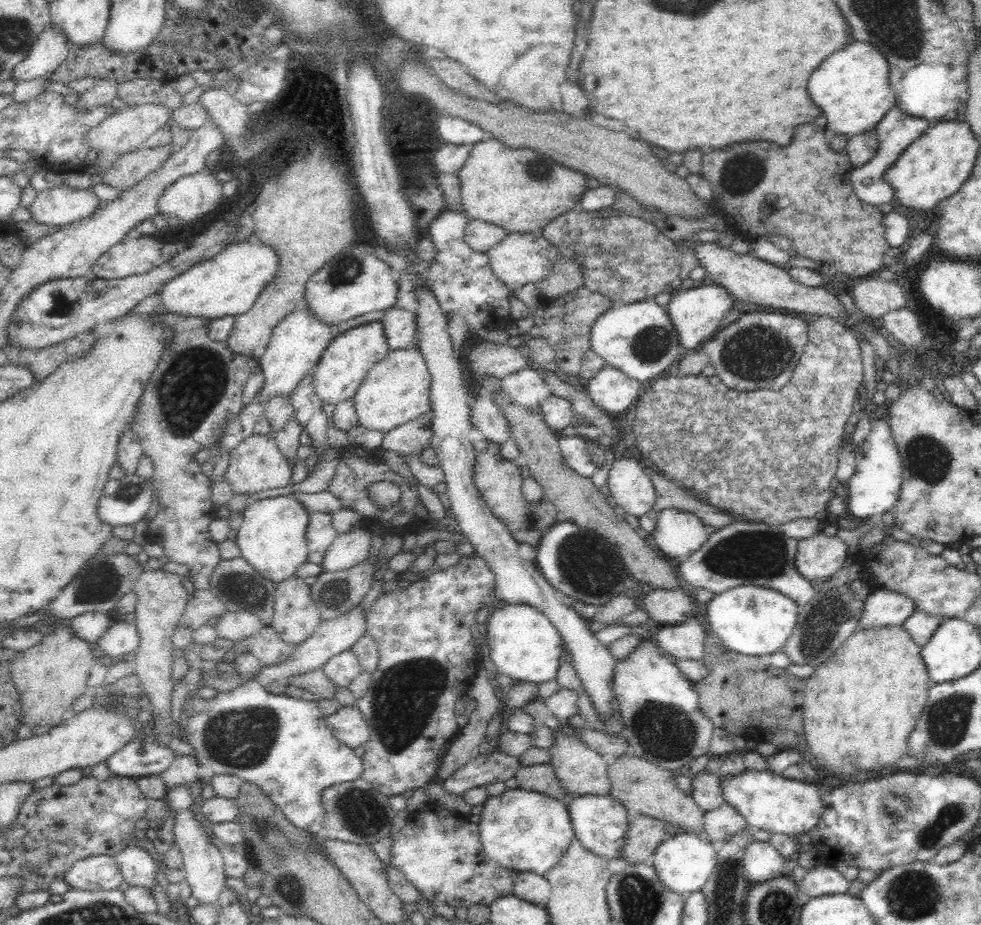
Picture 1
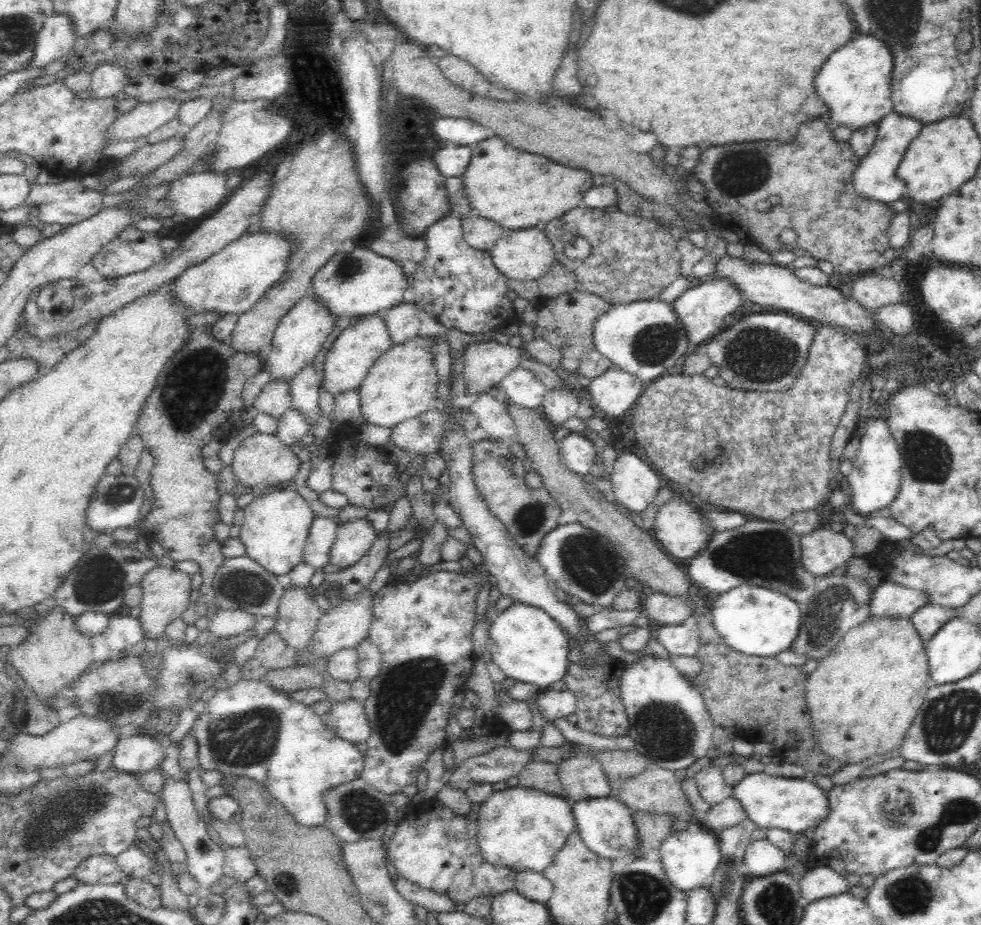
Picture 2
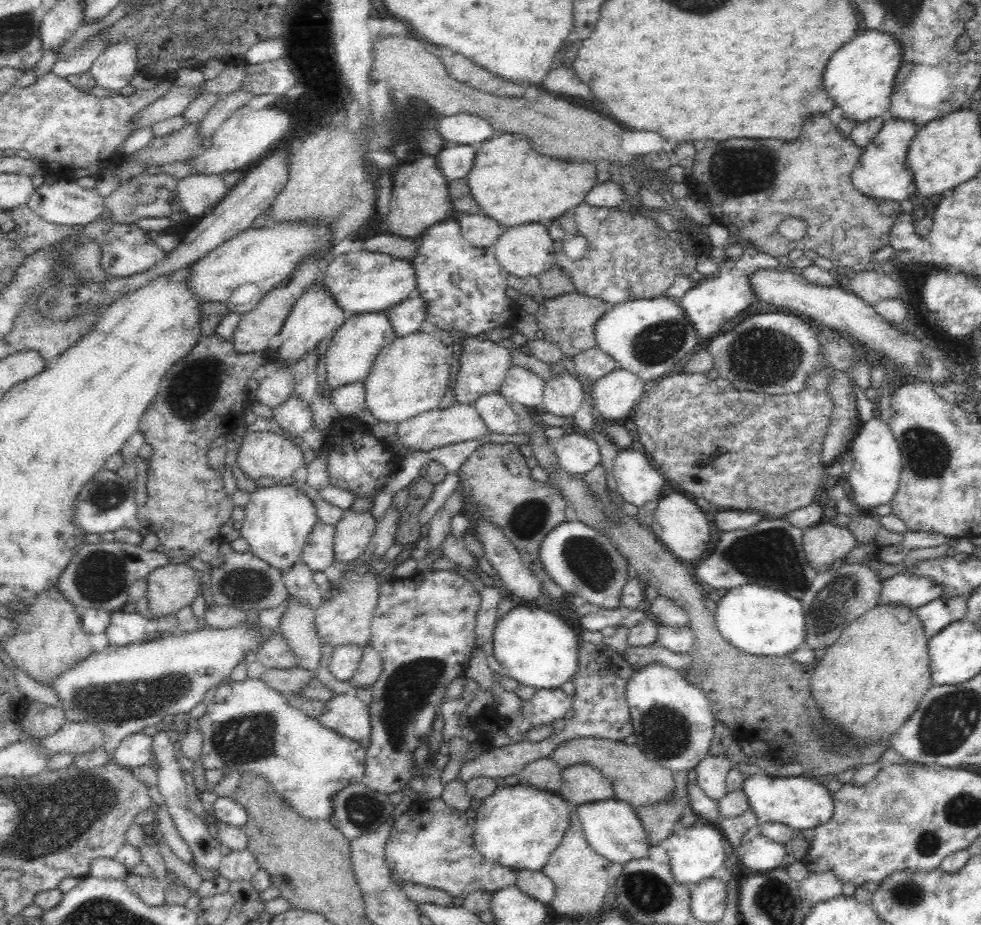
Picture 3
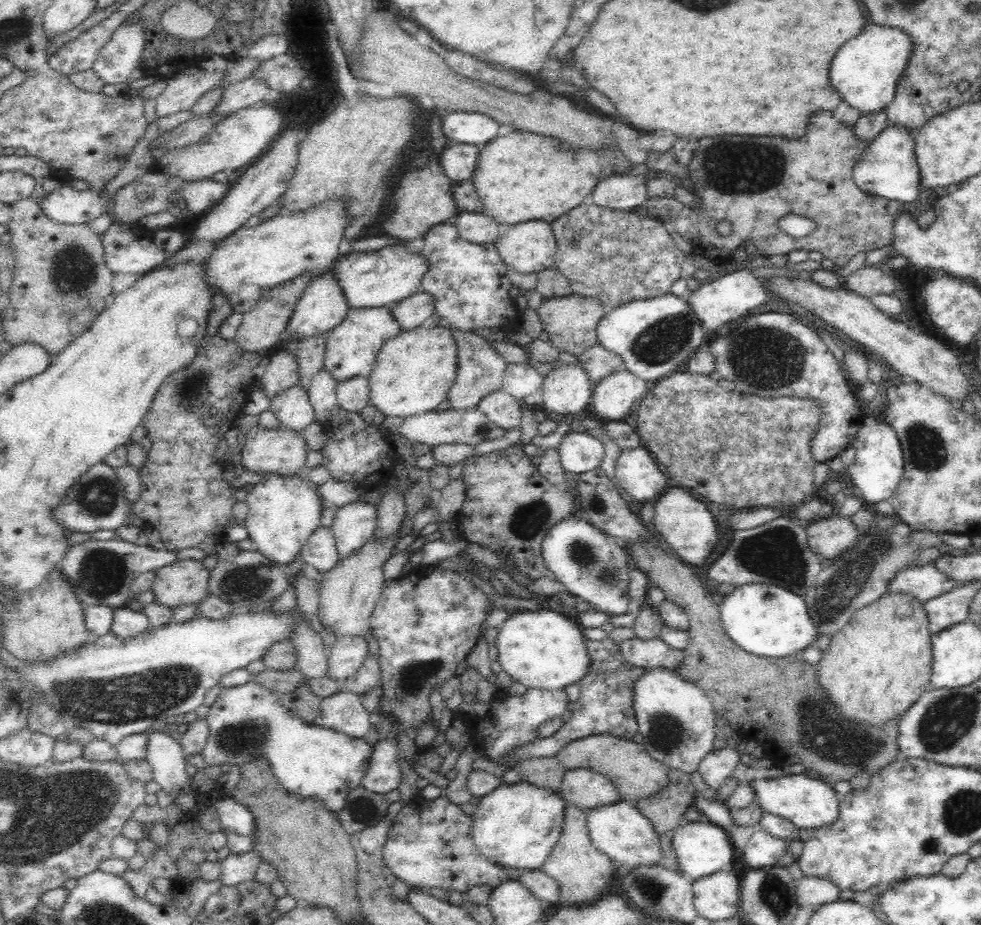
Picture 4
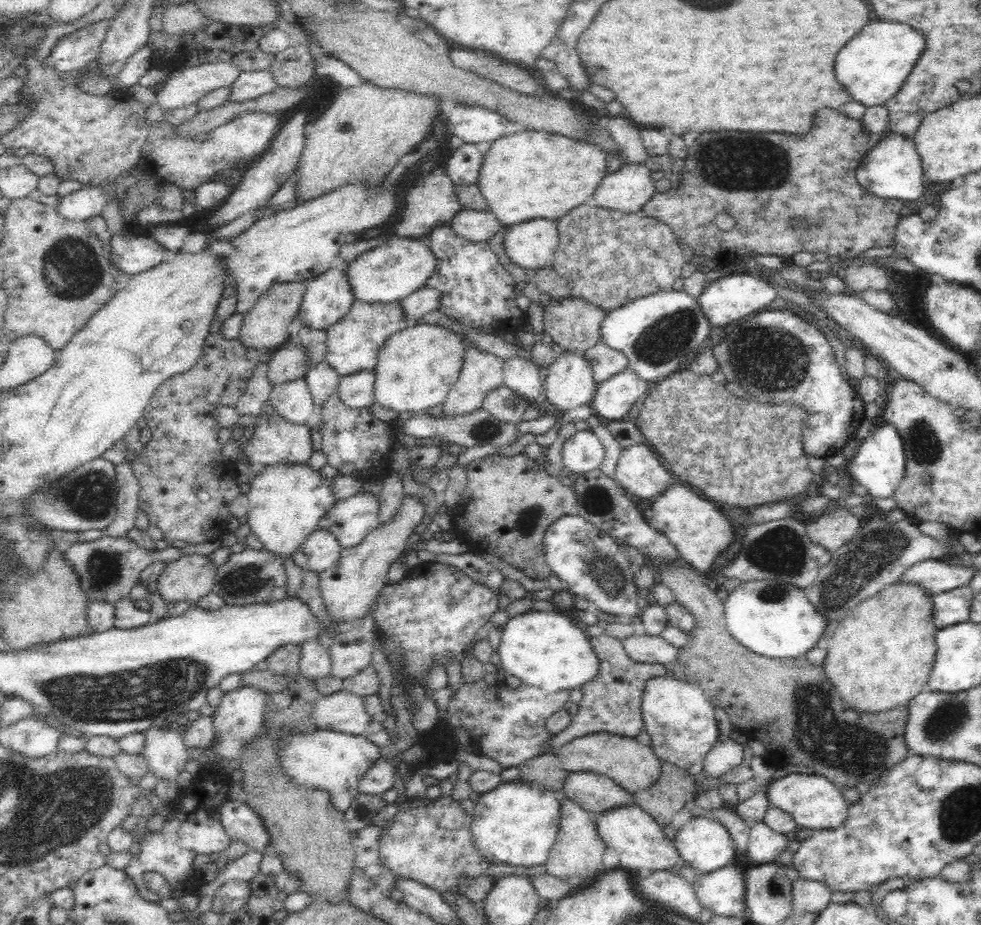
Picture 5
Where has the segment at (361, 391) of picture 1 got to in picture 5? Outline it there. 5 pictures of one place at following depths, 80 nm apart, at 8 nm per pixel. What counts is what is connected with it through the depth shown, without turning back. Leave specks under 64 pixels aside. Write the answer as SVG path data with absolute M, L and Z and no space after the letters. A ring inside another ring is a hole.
M426 322L389 336L380 349L375 367L374 402L394 412L427 412L444 402L462 368L464 345L460 335Z

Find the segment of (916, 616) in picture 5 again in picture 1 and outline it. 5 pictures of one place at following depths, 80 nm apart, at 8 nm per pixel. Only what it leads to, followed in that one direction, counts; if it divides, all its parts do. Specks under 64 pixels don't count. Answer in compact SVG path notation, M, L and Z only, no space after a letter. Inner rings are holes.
M902 625L853 633L840 650L817 666L806 679L803 735L814 759L813 766L837 778L896 766L896 762L909 755L908 739L922 716L930 685L921 647L912 641Z

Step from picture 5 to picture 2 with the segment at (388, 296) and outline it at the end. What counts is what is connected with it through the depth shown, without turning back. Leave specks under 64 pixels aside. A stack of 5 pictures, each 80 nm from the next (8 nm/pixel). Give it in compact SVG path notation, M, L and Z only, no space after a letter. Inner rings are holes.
M356 248L352 252L338 251L314 276L312 297L328 309L330 315L340 318L381 314L385 309L402 303L402 293L410 280L396 261L384 258L371 249Z

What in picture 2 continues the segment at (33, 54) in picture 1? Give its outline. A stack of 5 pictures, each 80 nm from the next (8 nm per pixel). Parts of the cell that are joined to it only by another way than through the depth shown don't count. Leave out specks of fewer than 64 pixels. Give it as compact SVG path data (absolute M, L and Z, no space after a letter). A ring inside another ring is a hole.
M53 13L49 16L40 32L37 32L34 56L22 69L43 70L51 62L62 59L74 46L76 35L66 15Z

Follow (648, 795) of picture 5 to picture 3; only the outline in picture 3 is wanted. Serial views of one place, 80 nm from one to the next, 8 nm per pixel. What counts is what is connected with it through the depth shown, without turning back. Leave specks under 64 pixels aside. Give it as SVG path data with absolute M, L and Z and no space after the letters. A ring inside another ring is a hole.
M675 771L675 793L666 803L635 808L636 817L644 825L644 831L650 839L650 846L665 841L678 827L678 822L689 802L686 796L687 771Z

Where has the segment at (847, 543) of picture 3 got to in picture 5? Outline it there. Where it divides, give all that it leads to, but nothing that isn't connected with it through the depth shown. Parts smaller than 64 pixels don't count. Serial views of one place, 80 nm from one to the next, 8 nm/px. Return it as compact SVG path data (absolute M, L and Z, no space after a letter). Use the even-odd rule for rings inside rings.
M835 506L819 513L818 519L805 527L812 543L833 553L860 534L861 521L848 508Z

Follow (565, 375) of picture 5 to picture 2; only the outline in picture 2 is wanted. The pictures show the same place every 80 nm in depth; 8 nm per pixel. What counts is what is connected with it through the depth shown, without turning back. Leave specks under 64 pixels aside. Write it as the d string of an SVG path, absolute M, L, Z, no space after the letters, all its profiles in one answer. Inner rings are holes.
M570 381L572 390L552 390L548 391L542 401L544 409L543 416L549 422L552 428L562 426L564 422L570 420L572 416L576 416L580 399L580 389Z

